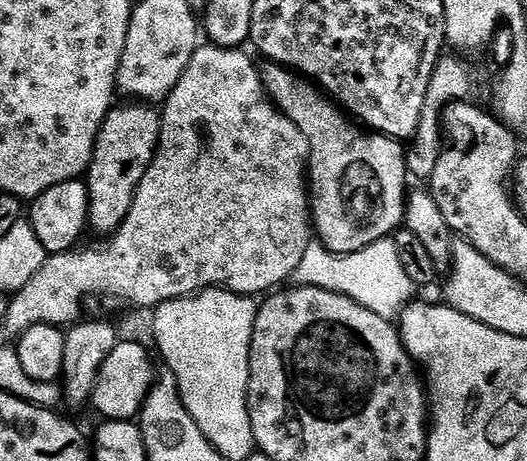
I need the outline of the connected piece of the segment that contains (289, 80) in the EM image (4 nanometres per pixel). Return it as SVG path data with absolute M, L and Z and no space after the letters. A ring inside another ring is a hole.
M266 62L261 65L260 71L264 90L270 95L274 105L301 130L310 144L308 195L312 228L317 239L330 252L352 254L356 250L372 246L372 242L393 237L394 233L403 227L406 218L408 173L405 147L381 132L363 130L317 84L298 75L291 68Z

